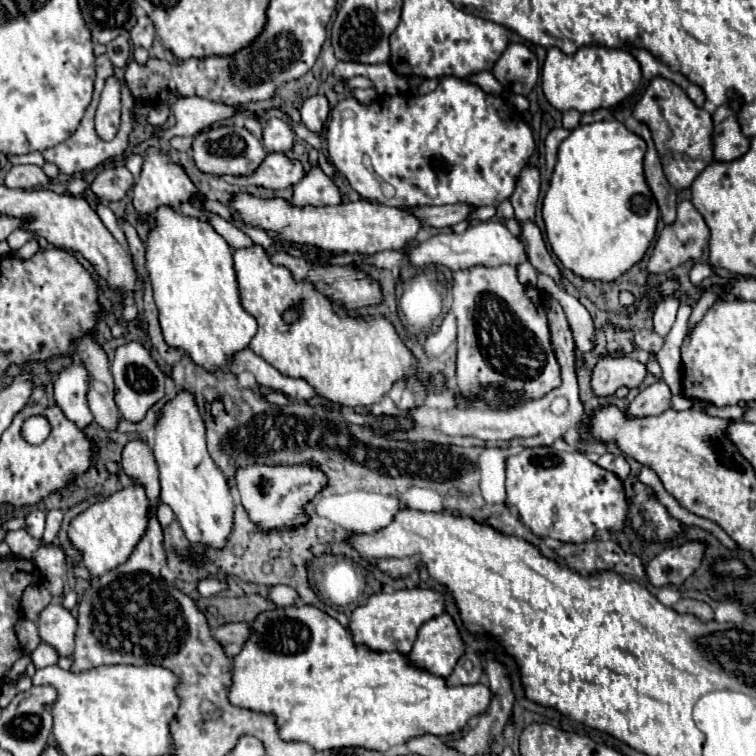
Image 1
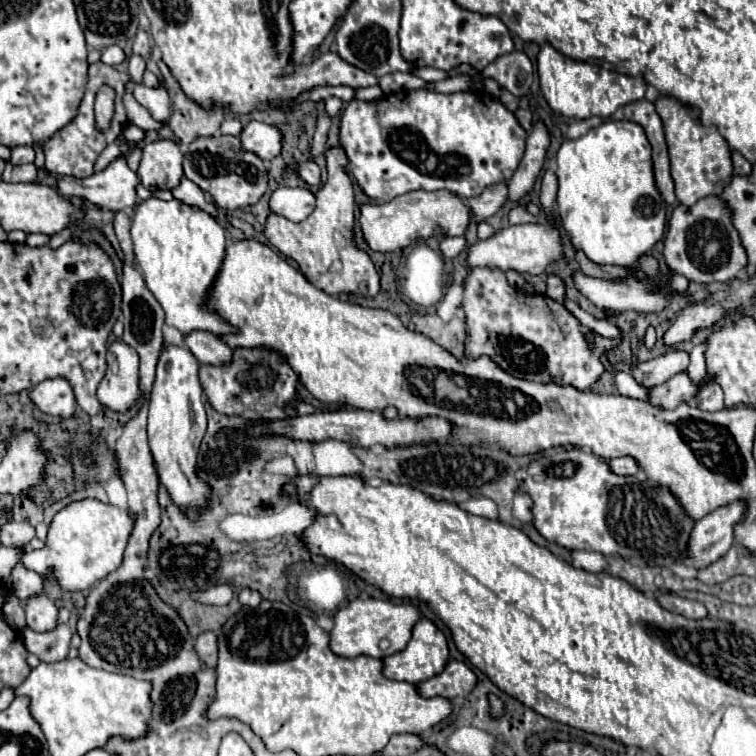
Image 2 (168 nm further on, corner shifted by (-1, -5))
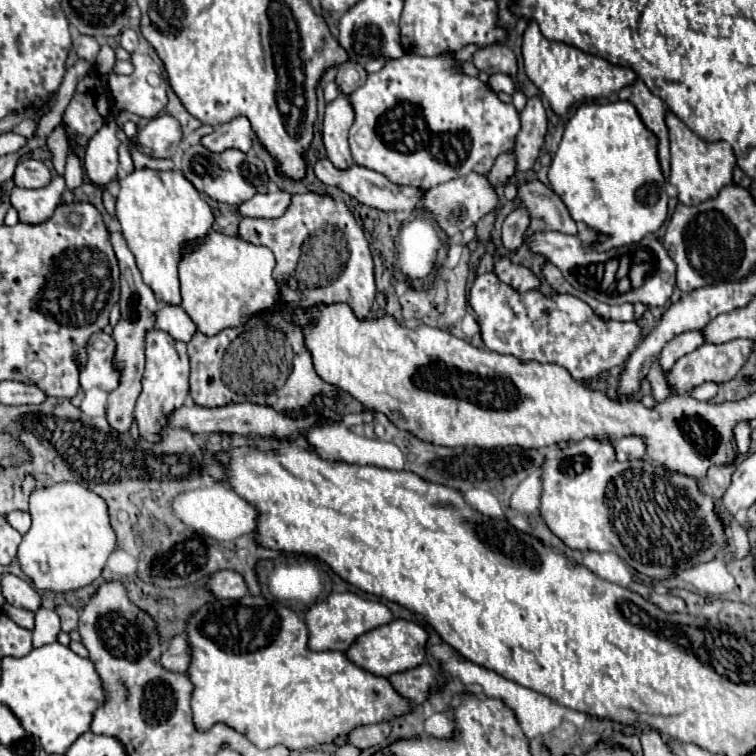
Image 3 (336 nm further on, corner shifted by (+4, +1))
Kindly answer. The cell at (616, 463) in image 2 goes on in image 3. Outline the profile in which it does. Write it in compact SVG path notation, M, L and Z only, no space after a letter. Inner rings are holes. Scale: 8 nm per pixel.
M622 437L622 439L614 441L614 451L616 451L618 461L642 459L646 455L646 447L640 437Z

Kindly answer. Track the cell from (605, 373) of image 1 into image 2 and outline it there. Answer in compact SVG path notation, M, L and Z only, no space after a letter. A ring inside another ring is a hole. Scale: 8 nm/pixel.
M669 351L657 359L651 359L647 363L639 363L631 369L631 375L637 383L645 387L657 387L665 383L675 373L681 373L689 367L689 353L687 351Z

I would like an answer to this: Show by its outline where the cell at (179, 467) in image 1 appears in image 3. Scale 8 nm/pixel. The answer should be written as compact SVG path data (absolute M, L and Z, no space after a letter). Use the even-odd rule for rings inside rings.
M154 329L146 335L146 371L142 379L142 393L136 403L136 425L140 429L140 437L158 443L162 439L162 431L166 429L168 415L188 403L188 353L186 343L172 339L166 331Z

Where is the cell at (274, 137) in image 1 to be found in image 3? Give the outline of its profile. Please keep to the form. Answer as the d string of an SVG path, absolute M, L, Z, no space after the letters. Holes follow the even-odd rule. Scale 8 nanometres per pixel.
M234 117L228 123L216 125L214 131L206 137L202 137L200 143L204 143L210 151L222 153L224 149L240 149L240 151L250 151L254 139L252 125L246 117Z

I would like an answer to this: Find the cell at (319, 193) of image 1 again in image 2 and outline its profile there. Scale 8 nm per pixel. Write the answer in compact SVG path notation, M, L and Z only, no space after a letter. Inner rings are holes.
M277 187L269 199L269 209L289 221L303 221L315 209L315 195L301 187Z

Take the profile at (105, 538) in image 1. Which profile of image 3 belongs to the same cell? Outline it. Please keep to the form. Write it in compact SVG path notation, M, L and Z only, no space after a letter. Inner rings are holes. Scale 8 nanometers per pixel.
M58 483L48 489L38 489L30 495L30 515L32 515L32 527L22 537L22 543L18 547L18 563L22 571L34 581L36 589L66 593L86 587L102 575L102 569L110 553L116 549L118 541L110 525L108 505L104 499L100 499L100 495L88 491L86 487L80 487L78 483Z

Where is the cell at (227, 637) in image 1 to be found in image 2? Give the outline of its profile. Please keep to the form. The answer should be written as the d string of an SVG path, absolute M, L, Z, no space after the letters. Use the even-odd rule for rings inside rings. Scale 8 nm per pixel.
M211 631L201 633L195 639L195 653L209 669L213 669L217 665L217 637L215 637L215 633L211 633Z

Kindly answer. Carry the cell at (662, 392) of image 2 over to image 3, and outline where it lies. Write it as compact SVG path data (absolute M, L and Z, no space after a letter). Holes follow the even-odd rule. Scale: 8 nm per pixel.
M734 339L722 345L700 345L696 351L684 355L682 359L678 359L674 363L674 367L666 373L668 379L668 387L672 389L674 395L682 395L682 393L690 393L692 387L698 387L706 381L714 381L714 383L724 383L736 377L736 373L744 367L744 363L748 361L748 355L752 353L752 341L750 339Z

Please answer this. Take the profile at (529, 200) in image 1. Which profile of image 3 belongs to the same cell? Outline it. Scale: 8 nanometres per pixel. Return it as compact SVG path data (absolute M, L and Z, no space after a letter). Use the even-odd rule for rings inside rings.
M538 97L528 99L524 111L520 113L520 121L522 127L516 137L514 155L516 155L516 169L524 173L532 169L546 135L546 113Z

